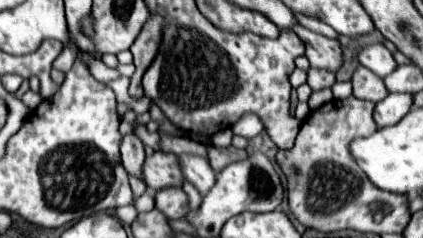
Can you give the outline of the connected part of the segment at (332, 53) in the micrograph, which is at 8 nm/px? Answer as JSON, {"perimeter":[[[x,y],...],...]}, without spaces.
{"perimeter":[[[298,26],[296,34],[306,42],[306,58],[314,68],[330,70],[334,74],[342,68],[344,58],[342,58],[342,46],[338,40],[330,40],[304,26]]]}

